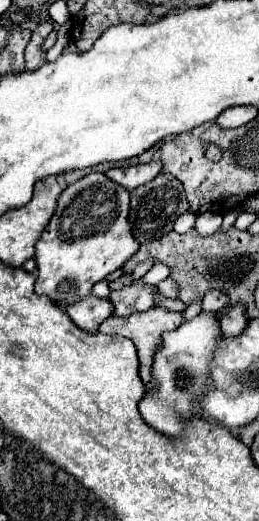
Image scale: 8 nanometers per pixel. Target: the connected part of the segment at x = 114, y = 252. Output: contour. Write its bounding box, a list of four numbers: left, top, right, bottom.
[37,172,139,310]

